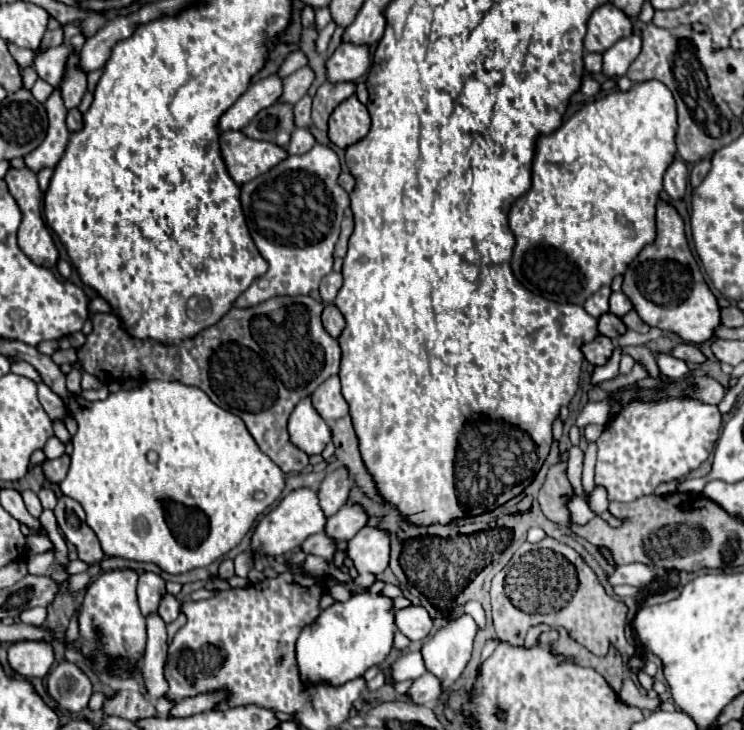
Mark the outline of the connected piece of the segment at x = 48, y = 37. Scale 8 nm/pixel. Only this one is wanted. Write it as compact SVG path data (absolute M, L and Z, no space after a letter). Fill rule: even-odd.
M59 26L57 30L47 30L45 36L43 36L41 48L47 48L47 46L59 46L61 42L63 42L63 26Z

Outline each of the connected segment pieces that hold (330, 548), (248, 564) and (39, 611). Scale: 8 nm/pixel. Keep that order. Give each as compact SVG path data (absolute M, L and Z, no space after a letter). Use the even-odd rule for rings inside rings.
M319 532L319 534L309 536L309 538L301 544L301 548L303 548L303 552L307 552L307 554L315 554L315 556L325 558L327 562L333 562L337 544L335 544L335 540L329 538L325 532Z
M245 550L239 556L235 556L235 574L237 576L247 578L251 568L253 568L253 554L251 554L251 550Z
M31 608L31 610L23 610L21 614L21 622L25 624L43 624L47 620L47 608Z

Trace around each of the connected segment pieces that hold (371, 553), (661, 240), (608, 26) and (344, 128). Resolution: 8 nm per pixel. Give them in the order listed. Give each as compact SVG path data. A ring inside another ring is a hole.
M365 526L347 542L347 556L353 560L359 572L381 574L389 564L391 534L383 528Z
M667 202L657 204L657 238L645 246L625 272L623 292L633 302L637 314L649 326L677 334L691 344L703 344L715 336L721 324L719 304L703 280L703 274L689 250L683 220Z
M607 2L607 4L599 6L587 22L585 50L603 54L619 38L625 38L631 34L633 34L631 20L619 8L615 8L611 2Z
M357 96L347 98L341 102L333 118L329 118L329 138L335 146L347 148L367 136L371 128L371 118L367 108L357 100Z

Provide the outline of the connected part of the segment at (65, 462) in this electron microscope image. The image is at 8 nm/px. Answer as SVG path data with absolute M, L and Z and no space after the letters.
M63 454L61 458L55 458L55 460L45 460L43 464L43 470L45 470L45 476L51 480L51 482L61 482L67 474L67 468L69 468L69 456Z

